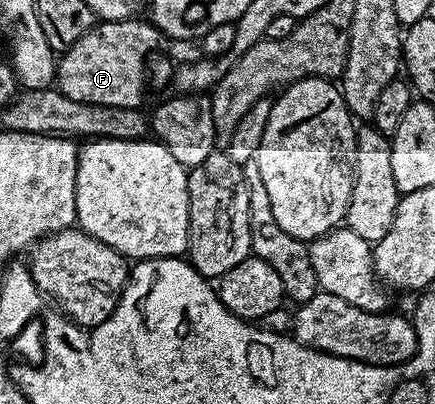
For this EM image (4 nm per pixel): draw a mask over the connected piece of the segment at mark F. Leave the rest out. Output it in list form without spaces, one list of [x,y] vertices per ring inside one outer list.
[[[131,19],[129,21],[98,21],[94,28],[89,29],[80,39],[76,39],[76,43],[72,43],[72,47],[61,54],[56,61],[56,88],[64,95],[68,95],[68,99],[76,99],[80,103],[92,103],[93,105],[103,105],[104,107],[128,107],[129,109],[139,108],[143,103],[142,96],[146,93],[146,56],[157,47],[161,41],[164,41],[164,35],[149,20]]]

